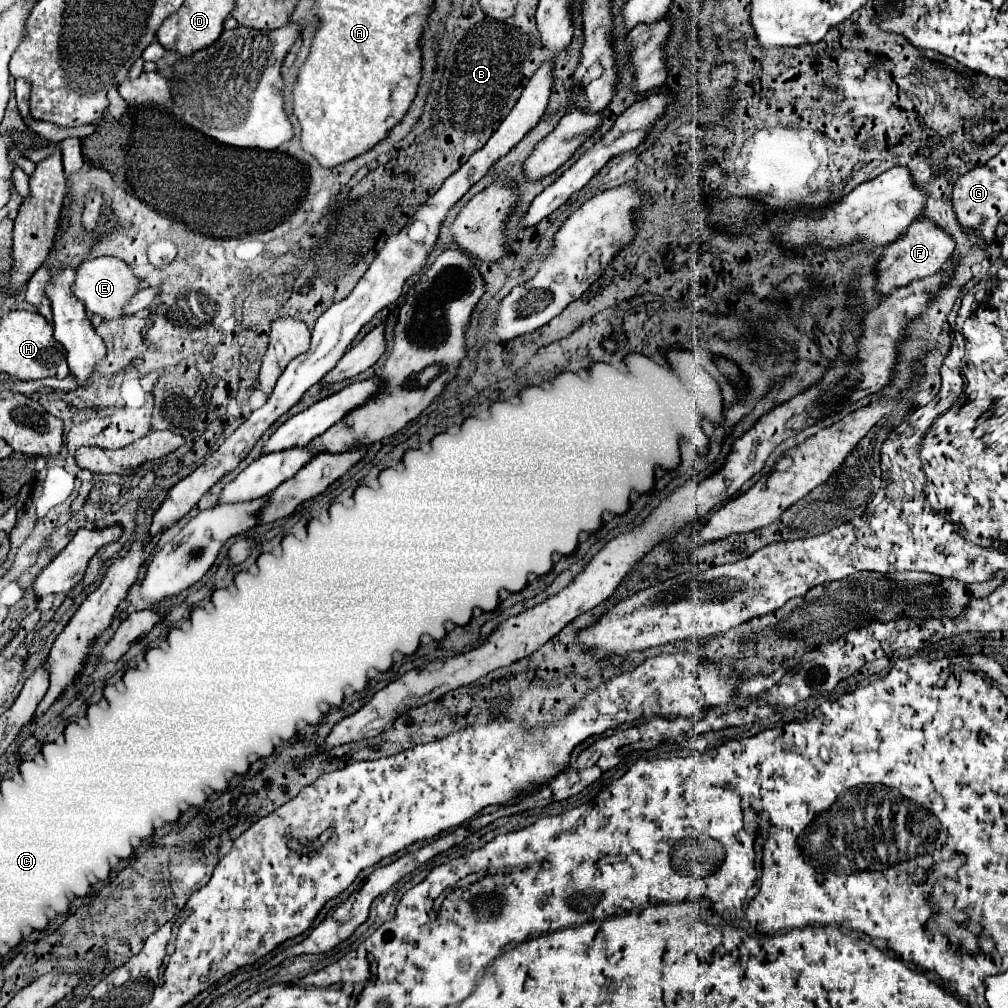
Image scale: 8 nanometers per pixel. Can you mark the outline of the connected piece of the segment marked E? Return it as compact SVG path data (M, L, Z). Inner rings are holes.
M100 256L100 258L92 258L82 262L76 268L76 280L72 284L72 294L84 302L86 312L88 314L98 314L106 320L112 318L120 318L122 316L122 306L136 294L138 290L138 278L134 276L132 268L128 264L124 264L118 258L108 258L108 256Z

